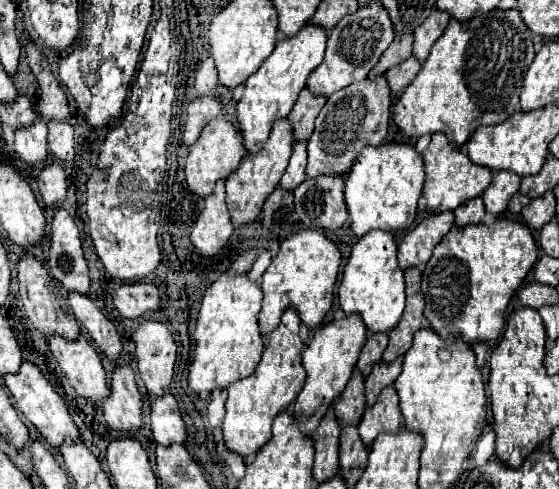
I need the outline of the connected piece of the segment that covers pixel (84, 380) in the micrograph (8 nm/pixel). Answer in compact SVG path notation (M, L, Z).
M83 335L77 343L69 343L61 337L47 337L47 343L77 395L97 407L103 405L103 401L111 395L111 389L95 347Z

